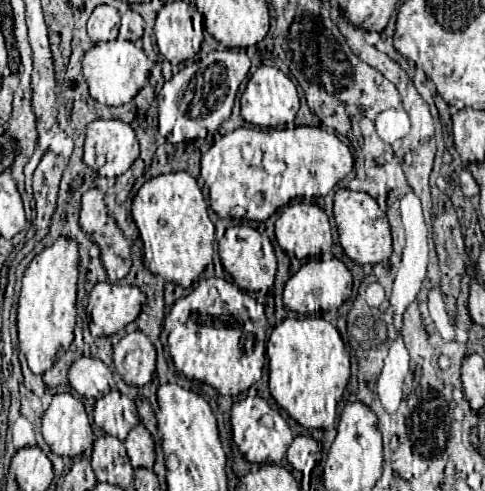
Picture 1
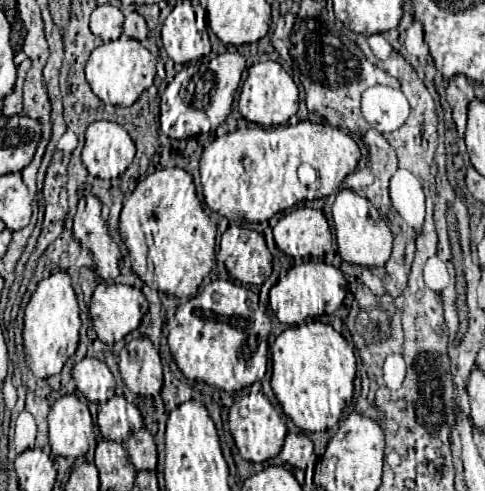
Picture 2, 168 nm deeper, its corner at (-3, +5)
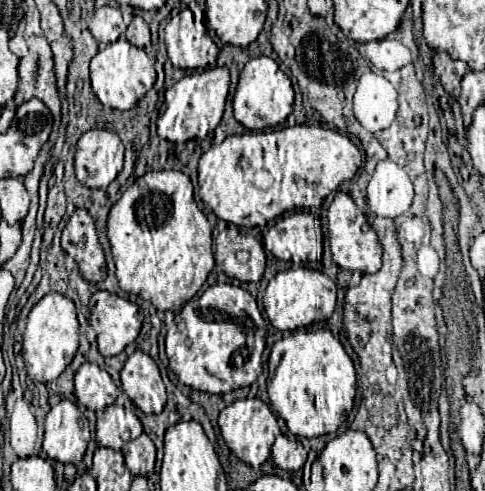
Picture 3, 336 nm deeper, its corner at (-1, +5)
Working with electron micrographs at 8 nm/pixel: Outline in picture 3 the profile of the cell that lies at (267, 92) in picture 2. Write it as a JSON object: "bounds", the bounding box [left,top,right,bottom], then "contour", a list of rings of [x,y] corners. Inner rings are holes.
{"bounds":[233,56,293,130],"contour":[[[259,56],[245,64],[235,90],[233,110],[235,110],[233,112],[235,120],[249,130],[271,128],[287,120],[287,116],[293,112],[293,86],[291,86],[291,80],[285,76],[285,72],[279,70],[273,58]]]}

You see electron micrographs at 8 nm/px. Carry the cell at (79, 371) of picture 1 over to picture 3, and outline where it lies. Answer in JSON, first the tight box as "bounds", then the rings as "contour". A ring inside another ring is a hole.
{"bounds":[75,362,119,410],"contour":[[[85,362],[75,372],[75,396],[77,402],[89,410],[103,410],[113,404],[119,390],[113,384],[111,376],[97,364]]]}

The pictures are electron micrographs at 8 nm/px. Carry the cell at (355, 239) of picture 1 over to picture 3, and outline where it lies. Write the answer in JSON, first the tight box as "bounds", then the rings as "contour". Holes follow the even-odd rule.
{"bounds":[327,192,383,274],"contour":[[[337,192],[329,210],[327,210],[327,224],[329,224],[329,244],[333,252],[333,262],[343,270],[359,270],[363,274],[377,272],[381,268],[383,248],[377,238],[375,228],[367,222],[367,216],[355,206],[353,198],[345,192]]]}

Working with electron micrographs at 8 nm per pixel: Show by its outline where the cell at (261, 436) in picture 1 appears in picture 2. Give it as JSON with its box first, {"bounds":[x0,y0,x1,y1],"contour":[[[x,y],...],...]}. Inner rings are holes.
{"bounds":[229,392,287,464],"contour":[[[259,392],[239,398],[231,410],[229,410],[229,430],[233,434],[235,446],[243,460],[249,460],[253,464],[261,464],[269,458],[275,458],[281,452],[287,428],[281,418],[281,414],[271,406],[271,402]]]}

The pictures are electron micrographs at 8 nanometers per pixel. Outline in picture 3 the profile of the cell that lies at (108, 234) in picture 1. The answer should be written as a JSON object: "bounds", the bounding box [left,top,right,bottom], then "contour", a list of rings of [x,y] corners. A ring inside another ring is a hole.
{"bounds":[61,208,107,282],"contour":[[[77,208],[63,228],[61,236],[63,250],[75,258],[79,272],[89,282],[101,282],[107,276],[105,252],[99,244],[95,220],[85,208]]]}

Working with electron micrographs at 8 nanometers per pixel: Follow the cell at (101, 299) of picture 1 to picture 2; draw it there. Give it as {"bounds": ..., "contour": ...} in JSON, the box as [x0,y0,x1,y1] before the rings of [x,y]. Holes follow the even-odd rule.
{"bounds":[89,282,145,344],"contour":[[[101,282],[91,298],[89,304],[89,312],[91,312],[91,322],[93,328],[97,332],[97,338],[105,344],[115,344],[119,340],[123,340],[129,332],[137,330],[141,320],[143,320],[143,308],[145,304],[145,296],[141,290],[133,288],[133,286],[123,286],[123,284],[105,284]]]}

